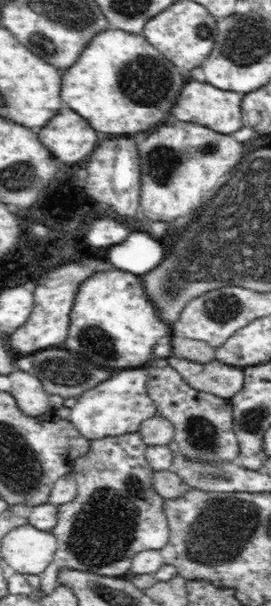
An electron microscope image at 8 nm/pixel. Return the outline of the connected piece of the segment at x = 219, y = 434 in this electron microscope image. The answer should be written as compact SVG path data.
M170 365L145 366L148 382L145 384L149 398L157 406L158 414L173 423L173 438L185 457L211 461L238 462L239 442L233 432L233 410L229 399L197 390Z

